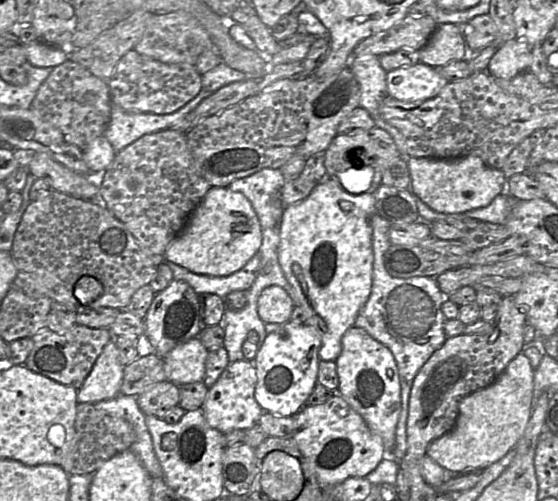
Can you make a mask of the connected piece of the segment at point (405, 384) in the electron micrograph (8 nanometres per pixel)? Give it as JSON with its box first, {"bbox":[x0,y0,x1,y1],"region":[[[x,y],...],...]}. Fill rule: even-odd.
{"bbox":[354,213,448,463],"region":[[[378,213],[372,216],[370,222],[374,254],[372,288],[368,300],[356,316],[354,326],[364,329],[371,337],[389,348],[397,364],[401,387],[401,412],[396,426],[395,447],[392,450],[385,449],[384,458],[399,463],[407,448],[406,425],[413,381],[421,367],[447,339],[444,332],[446,319],[442,312],[442,305],[448,299],[448,295],[440,290],[434,278],[391,276],[384,263],[385,253],[391,245],[389,239],[391,224]]]}

